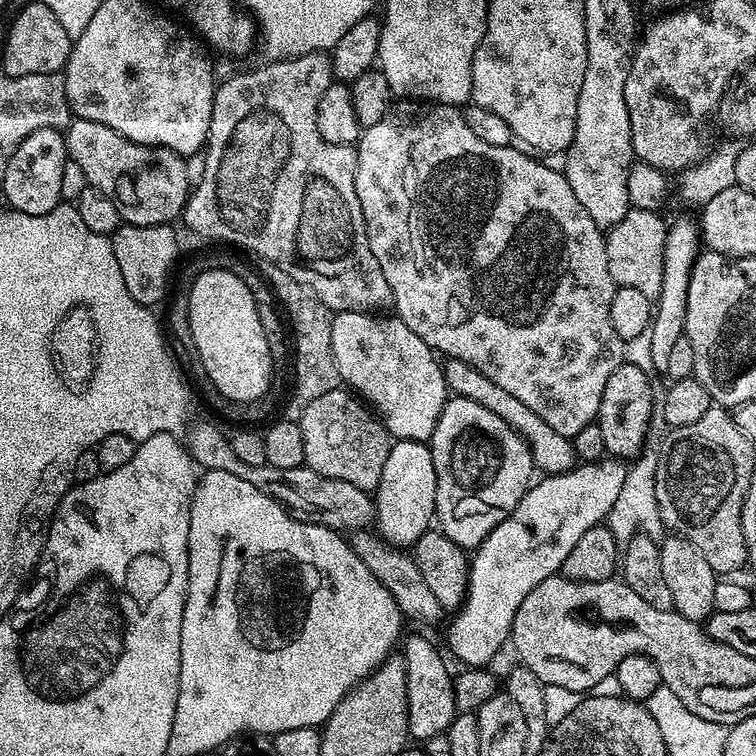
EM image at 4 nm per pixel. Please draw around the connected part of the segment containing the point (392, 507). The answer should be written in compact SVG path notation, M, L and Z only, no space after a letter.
M396 440L390 454L386 458L386 466L382 466L382 478L374 493L376 515L374 528L381 540L395 546L415 546L418 538L429 531L436 515L436 475L434 474L434 458L431 447L423 440Z

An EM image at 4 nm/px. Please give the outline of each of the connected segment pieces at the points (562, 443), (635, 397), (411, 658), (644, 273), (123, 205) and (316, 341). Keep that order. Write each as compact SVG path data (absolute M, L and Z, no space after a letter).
M445 359L442 367L449 393L452 396L470 398L470 402L478 402L478 406L482 406L485 410L496 414L498 418L502 418L502 422L506 422L506 426L514 429L526 442L532 455L533 465L539 471L541 468L541 473L557 476L576 467L578 461L571 439L558 434L558 430L552 429L543 418L538 418L538 414L534 414L534 410L530 410L530 406L526 406L518 398L514 398L514 394L502 390L502 386L498 386L498 382L490 382L490 378L486 378L484 374L474 370L472 366L461 360Z
M625 362L610 374L610 382L606 382L598 423L609 457L636 458L646 447L644 439L648 436L648 423L652 420L652 384L648 381L649 373L645 372L638 365Z
M412 636L404 646L406 698L408 699L408 735L413 741L423 742L448 731L457 715L452 689L453 673L440 652L424 637Z
M629 207L627 214L604 237L606 266L610 266L610 278L617 288L639 290L653 302L659 301L664 273L664 246L668 233L666 220L659 211Z
M73 119L64 132L64 145L68 158L86 174L88 187L96 188L114 206L125 224L158 226L172 224L183 213L188 202L190 185L186 178L185 157L168 148L151 148L130 142L118 130L110 130L102 122Z
M261 263L259 267L265 282L272 287L273 294L280 299L279 307L290 325L291 343L292 340L296 343L296 385L292 388L292 397L289 398L282 416L285 420L299 424L306 406L310 406L314 398L322 398L322 394L337 391L342 384L338 366L334 362L334 346L332 345L334 313L317 296L312 295L309 289L294 282L294 278L286 274L286 270L278 270L278 266L266 263Z

